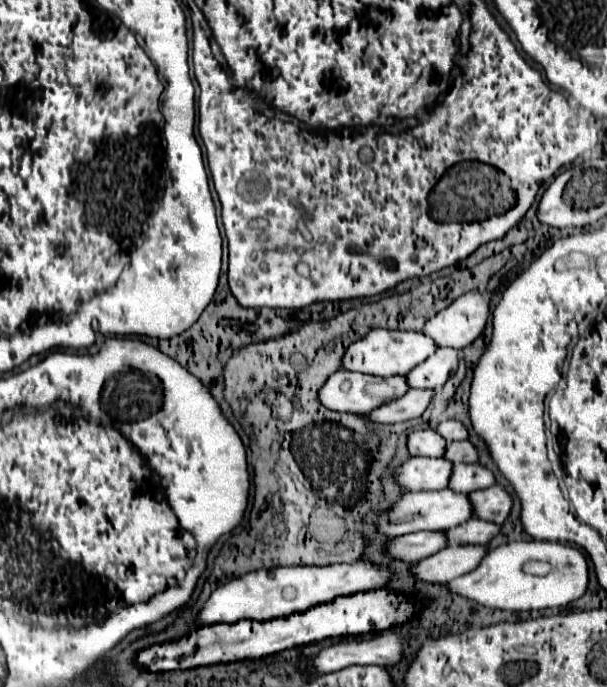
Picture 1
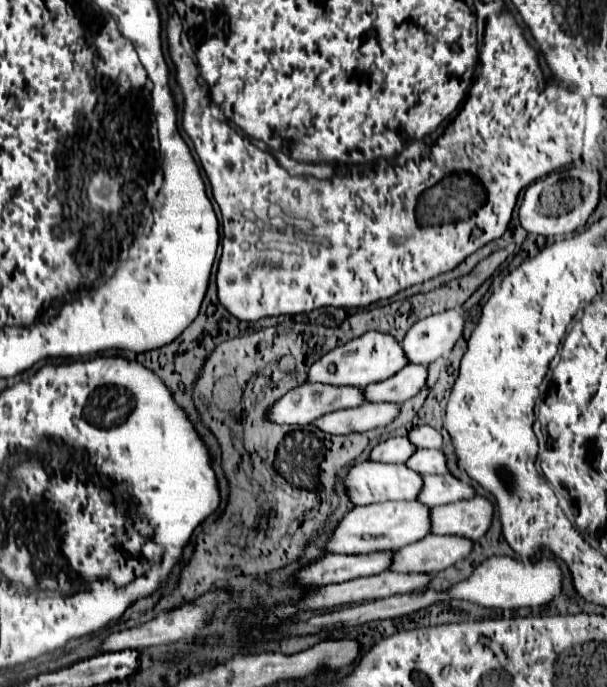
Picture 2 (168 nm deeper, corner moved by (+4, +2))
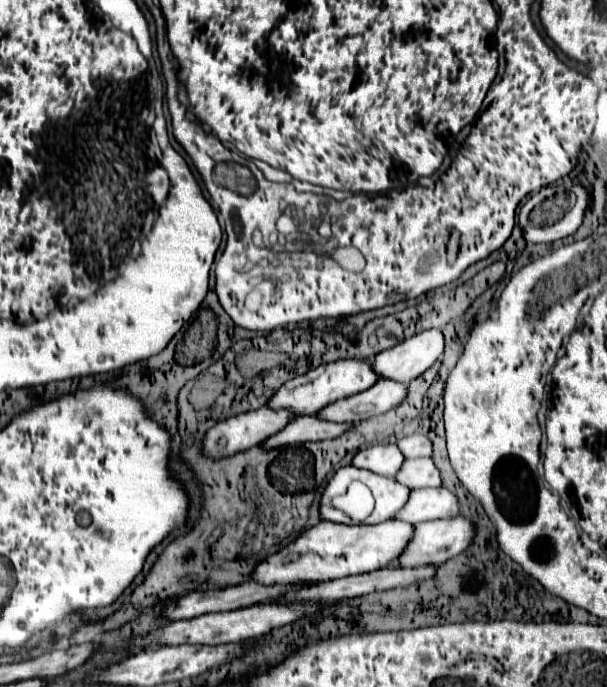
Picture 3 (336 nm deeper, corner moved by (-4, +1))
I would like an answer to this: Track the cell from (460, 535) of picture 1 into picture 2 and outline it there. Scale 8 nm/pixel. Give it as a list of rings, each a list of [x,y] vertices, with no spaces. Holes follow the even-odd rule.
[[[427,534],[427,538],[397,550],[389,570],[403,574],[435,574],[465,558],[471,552],[471,546],[473,544],[467,538]]]

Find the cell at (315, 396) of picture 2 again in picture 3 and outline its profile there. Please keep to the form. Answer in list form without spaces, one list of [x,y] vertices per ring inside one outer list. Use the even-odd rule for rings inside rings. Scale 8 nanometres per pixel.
[[[261,407],[257,411],[249,411],[249,413],[241,413],[235,417],[229,417],[221,423],[217,423],[211,431],[207,431],[205,439],[203,439],[203,451],[205,455],[219,459],[219,457],[227,457],[233,455],[235,451],[243,451],[249,449],[253,445],[263,443],[265,439],[269,439],[271,435],[279,433],[283,427],[287,427],[287,423],[291,423],[297,415],[293,411],[285,411],[285,409],[271,409],[271,407]]]

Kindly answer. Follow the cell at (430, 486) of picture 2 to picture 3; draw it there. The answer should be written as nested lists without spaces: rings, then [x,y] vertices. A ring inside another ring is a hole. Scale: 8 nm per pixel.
[[[425,487],[411,491],[411,497],[397,519],[409,521],[413,525],[427,519],[447,519],[461,513],[459,497],[447,487]]]

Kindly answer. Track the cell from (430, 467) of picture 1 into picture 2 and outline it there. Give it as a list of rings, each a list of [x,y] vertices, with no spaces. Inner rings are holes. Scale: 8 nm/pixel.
[[[361,462],[353,464],[345,474],[345,486],[351,486],[353,492],[349,498],[355,506],[367,506],[367,504],[379,504],[387,500],[415,500],[423,486],[423,476],[409,470],[405,464],[381,464],[381,462]]]

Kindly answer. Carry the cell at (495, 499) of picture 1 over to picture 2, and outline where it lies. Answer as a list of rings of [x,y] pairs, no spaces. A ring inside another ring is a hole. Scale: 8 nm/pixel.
[[[485,498],[461,500],[445,506],[431,508],[431,534],[463,536],[477,542],[491,526],[493,504]]]

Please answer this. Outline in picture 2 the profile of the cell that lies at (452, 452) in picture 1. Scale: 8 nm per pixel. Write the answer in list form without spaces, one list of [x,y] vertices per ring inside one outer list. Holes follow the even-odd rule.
[[[417,450],[407,462],[407,468],[415,470],[417,474],[445,474],[447,466],[445,466],[445,456],[441,450]]]

